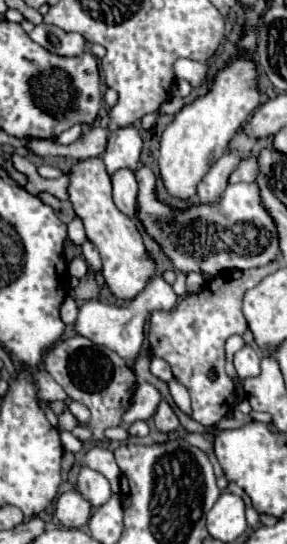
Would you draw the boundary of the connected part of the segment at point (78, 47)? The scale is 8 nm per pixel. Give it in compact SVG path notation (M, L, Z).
M38 24L32 32L30 38L44 46L48 52L60 54L60 56L78 56L84 52L86 40L76 34L76 32L64 32L58 26L52 24Z

